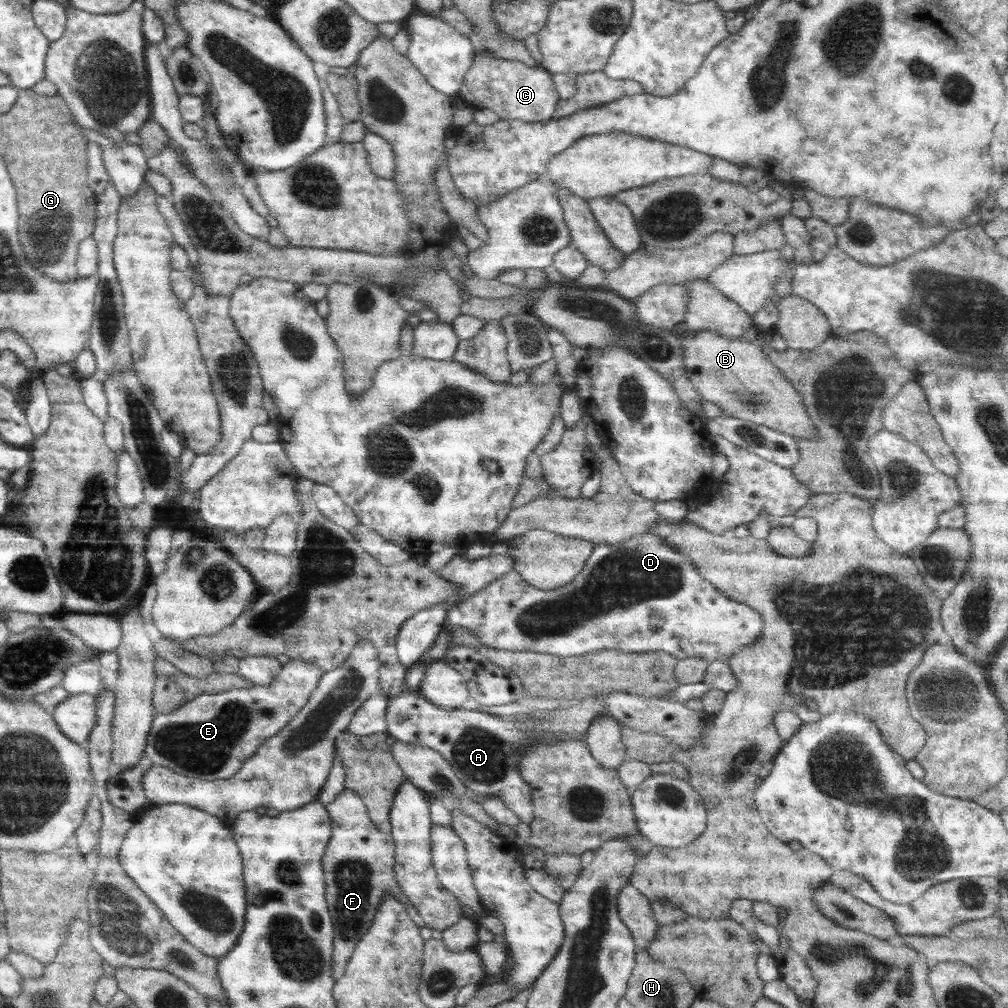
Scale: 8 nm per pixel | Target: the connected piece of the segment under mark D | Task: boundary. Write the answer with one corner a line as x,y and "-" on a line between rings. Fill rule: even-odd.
650,533
616,545
596,545
580,574
558,589
539,590
528,585
518,572
507,572
471,598
449,608
446,618
446,631
450,626
467,628
482,644
496,650
532,651
562,657
583,656
594,651
664,651
678,661
698,658
710,664
720,660
726,666
742,647
760,638
764,628
759,612
728,599
696,571
696,565
688,557
668,545
662,536

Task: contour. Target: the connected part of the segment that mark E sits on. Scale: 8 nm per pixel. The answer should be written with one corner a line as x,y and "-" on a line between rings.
291,660
266,686
199,694
171,713
156,713
147,736
145,756
152,765
170,768
202,782
234,776
244,761
267,738
280,732
310,700
322,675
314,664

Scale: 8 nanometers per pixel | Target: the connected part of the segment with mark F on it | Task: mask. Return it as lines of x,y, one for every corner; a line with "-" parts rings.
344,789
333,802
326,804
331,820
331,837
327,842
321,863
326,883
326,904
334,927
332,978
338,980
347,967
357,942
368,932
383,896
391,892
404,905
408,916
418,926
425,922
412,906
409,898
397,885
395,865
395,842
388,832
382,832
370,820
361,796
353,790

